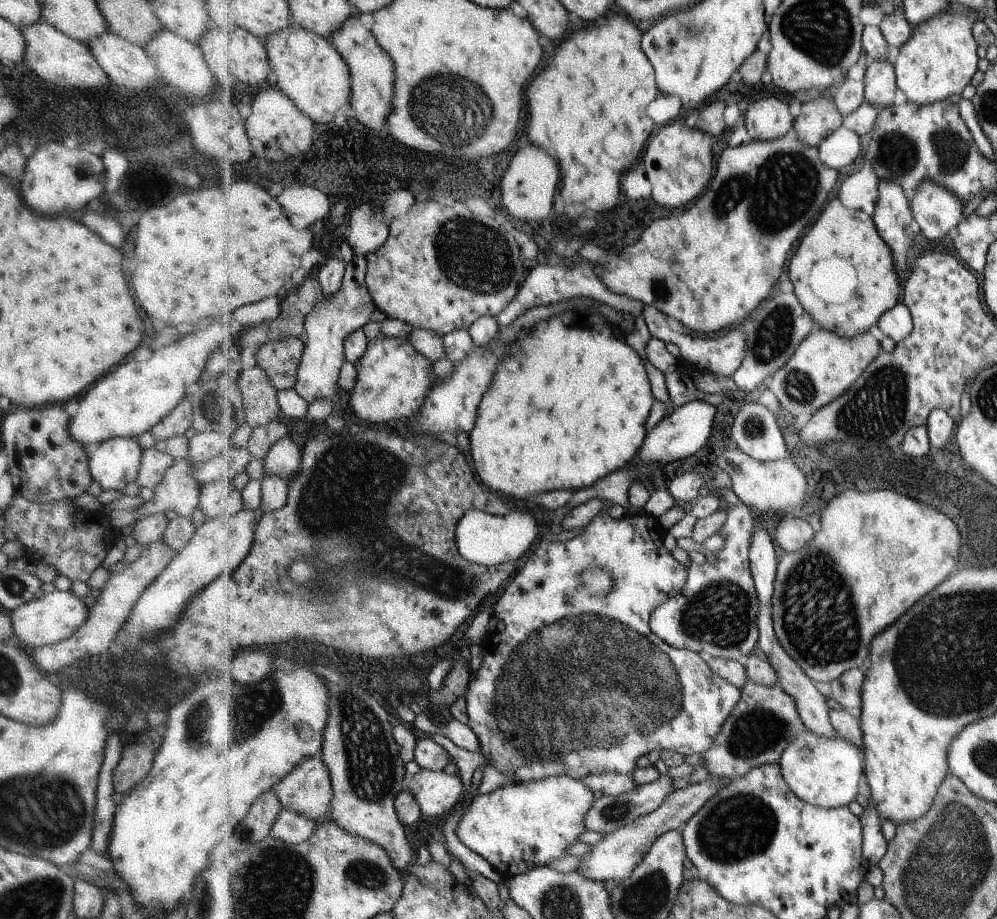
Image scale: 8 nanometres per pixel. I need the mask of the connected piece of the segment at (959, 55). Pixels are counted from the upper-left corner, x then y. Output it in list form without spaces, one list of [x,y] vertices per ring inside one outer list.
[[[962,3],[952,4],[952,9],[912,27],[911,37],[899,48],[896,62],[893,63],[895,79],[897,88],[904,92],[910,103],[929,105],[963,94],[976,74],[978,54],[972,32],[976,20],[969,7]]]

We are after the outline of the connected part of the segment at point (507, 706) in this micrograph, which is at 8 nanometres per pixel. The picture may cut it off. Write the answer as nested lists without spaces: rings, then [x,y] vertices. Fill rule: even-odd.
[[[608,513],[604,516],[594,517],[588,525],[585,526],[584,532],[578,537],[565,541],[551,541],[544,539],[540,542],[540,546],[534,550],[534,554],[524,563],[524,568],[518,571],[517,577],[506,587],[502,598],[496,600],[494,606],[494,617],[502,619],[504,622],[504,632],[497,632],[488,635],[481,642],[481,650],[483,651],[482,663],[475,678],[470,681],[470,712],[469,718],[474,718],[474,706],[488,706],[492,710],[488,710],[488,718],[490,714],[494,716],[498,728],[502,730],[504,738],[522,754],[550,754],[554,758],[562,758],[568,752],[576,752],[582,748],[582,700],[584,700],[584,708],[586,708],[586,718],[588,722],[592,722],[592,736],[588,736],[588,746],[590,746],[590,738],[596,738],[596,728],[600,728],[600,750],[598,744],[594,744],[596,740],[592,740],[592,748],[588,752],[584,748],[584,758],[582,764],[576,764],[576,770],[568,770],[568,776],[575,779],[583,778],[589,775],[601,775],[602,773],[617,772],[622,775],[631,775],[633,769],[643,763],[646,756],[652,750],[674,750],[680,754],[688,756],[688,754],[705,753],[716,741],[717,734],[724,728],[725,722],[732,716],[733,710],[741,700],[741,690],[734,686],[733,683],[723,679],[721,675],[716,674],[705,661],[705,656],[701,653],[688,649],[679,649],[670,646],[664,642],[657,634],[652,632],[649,627],[649,617],[655,608],[664,605],[672,596],[676,596],[686,584],[686,568],[676,562],[672,558],[672,553],[668,552],[662,544],[662,534],[658,532],[660,526],[658,524],[650,524],[656,522],[654,517],[648,514],[629,513],[624,518],[634,518],[634,520],[612,520]],[[590,569],[600,569],[602,572],[610,575],[614,580],[614,588],[604,598],[596,598],[596,596],[584,596],[583,583],[580,584],[579,576],[584,571]]]

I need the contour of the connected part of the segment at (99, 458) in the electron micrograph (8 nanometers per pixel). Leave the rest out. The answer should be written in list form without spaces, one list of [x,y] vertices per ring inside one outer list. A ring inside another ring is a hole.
[[[114,437],[100,443],[99,448],[89,456],[89,471],[94,481],[99,482],[103,490],[121,491],[135,482],[141,463],[143,448],[135,438]]]

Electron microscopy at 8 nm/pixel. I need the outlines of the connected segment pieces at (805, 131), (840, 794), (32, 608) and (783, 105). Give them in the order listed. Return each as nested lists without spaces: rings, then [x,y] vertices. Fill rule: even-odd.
[[[818,99],[802,102],[794,131],[806,145],[818,146],[820,140],[830,136],[840,124],[843,124],[842,116],[840,116],[841,111],[835,104],[832,104],[832,101],[830,99],[830,102],[826,102],[826,106],[830,104],[830,108],[822,106]],[[832,106],[834,106],[834,110],[832,110]]]
[[[806,729],[782,753],[779,764],[789,789],[811,805],[827,809],[843,807],[863,792],[864,753],[839,734],[829,739]]]
[[[58,589],[39,595],[38,598],[19,606],[9,614],[15,634],[13,642],[30,651],[69,639],[86,620],[89,602],[87,598],[76,597],[73,592]]]
[[[776,96],[762,98],[749,105],[745,113],[745,126],[752,139],[773,141],[785,136],[792,128],[792,114],[788,102]]]

